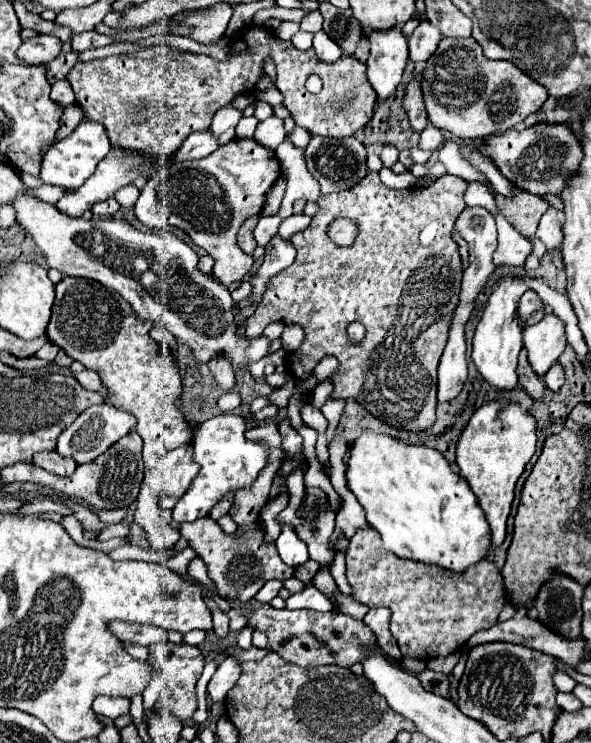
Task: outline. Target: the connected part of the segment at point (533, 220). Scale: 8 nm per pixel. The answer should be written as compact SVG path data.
M515 185L511 187L511 197L495 195L495 203L499 213L523 235L535 235L537 223L541 215L551 207L541 196L525 193L517 189Z

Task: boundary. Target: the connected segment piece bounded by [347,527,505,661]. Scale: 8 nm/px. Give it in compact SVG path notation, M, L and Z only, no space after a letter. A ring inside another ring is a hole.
M373 527L357 529L349 539L347 581L357 601L391 609L391 633L401 645L403 657L423 661L459 651L473 633L493 627L505 605L505 583L493 561L481 559L467 571L449 573L437 565L401 559L385 551Z

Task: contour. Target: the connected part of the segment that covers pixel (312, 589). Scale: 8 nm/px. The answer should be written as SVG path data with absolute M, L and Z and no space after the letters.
M309 583L301 593L291 595L287 599L287 609L299 609L299 607L307 607L307 609L315 609L315 611L331 609L331 605L327 603L327 597L313 583Z

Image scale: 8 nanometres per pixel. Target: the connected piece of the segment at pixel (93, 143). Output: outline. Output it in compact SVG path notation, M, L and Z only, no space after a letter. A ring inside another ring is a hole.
M85 119L73 129L73 133L69 137L53 143L51 151L45 153L41 179L43 179L43 183L49 183L49 185L59 185L65 189L79 189L95 173L101 157L105 157L105 153L109 153L109 149L111 149L111 141L105 133L105 127L101 123Z

